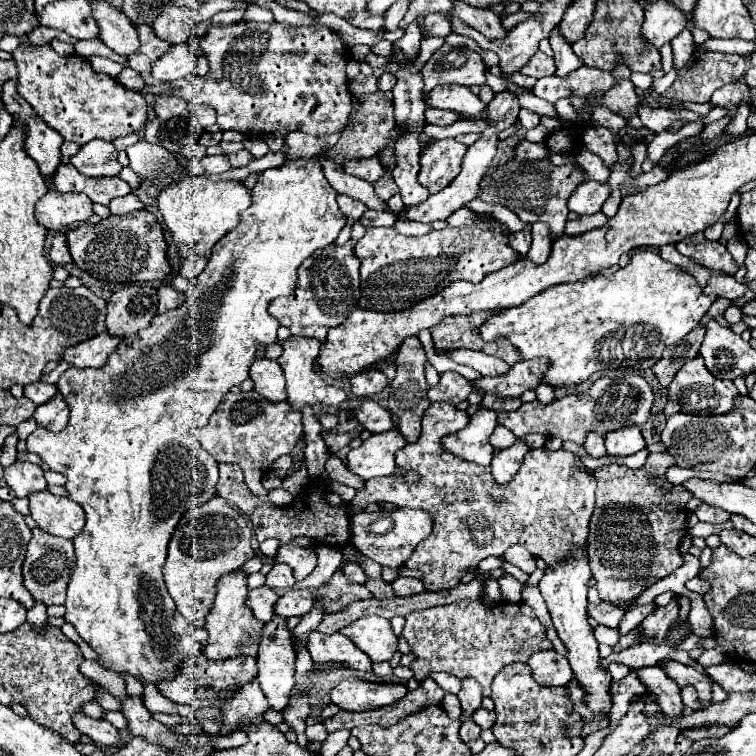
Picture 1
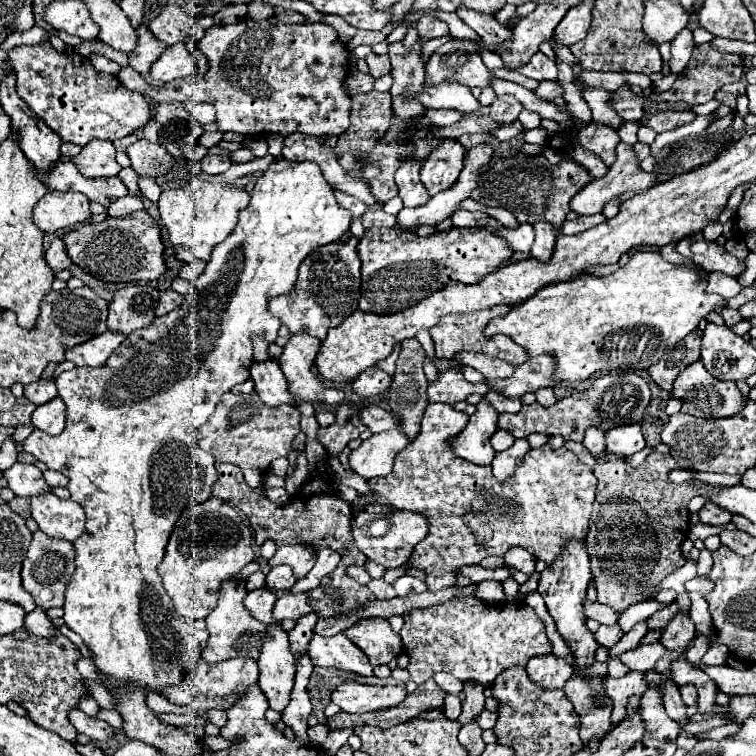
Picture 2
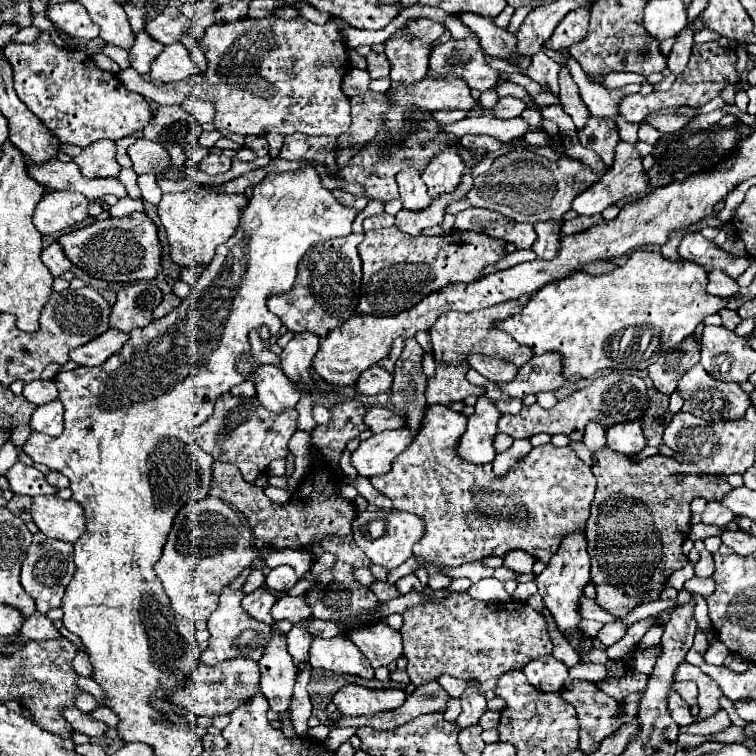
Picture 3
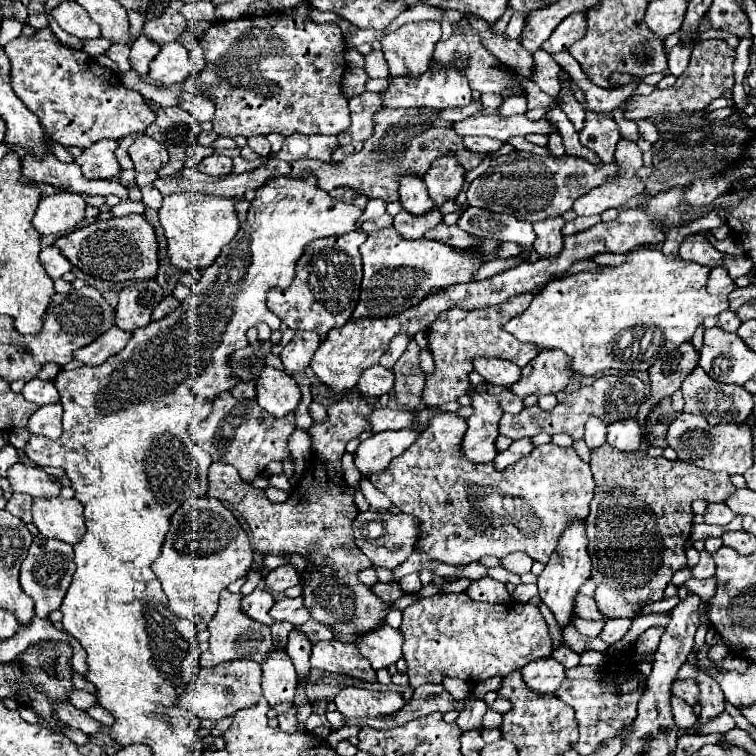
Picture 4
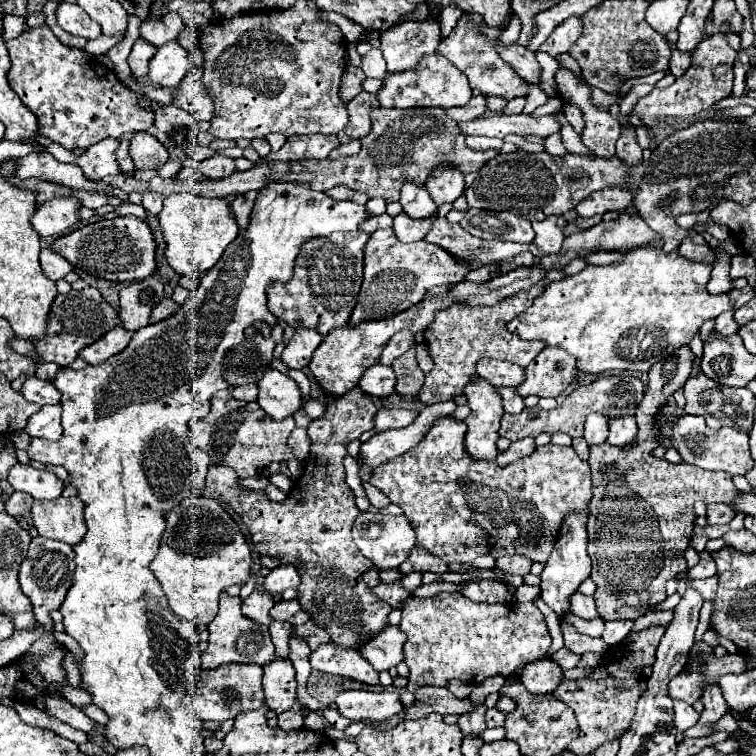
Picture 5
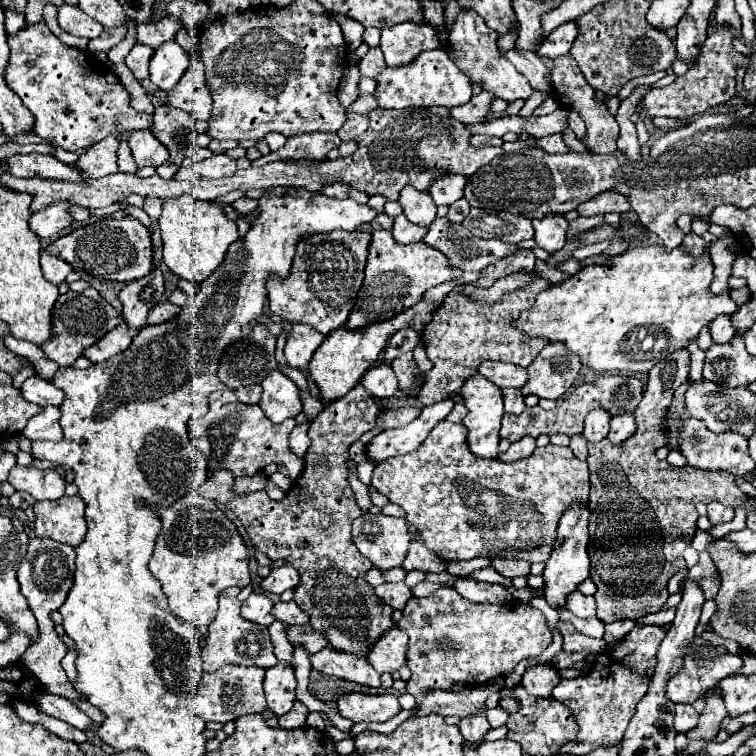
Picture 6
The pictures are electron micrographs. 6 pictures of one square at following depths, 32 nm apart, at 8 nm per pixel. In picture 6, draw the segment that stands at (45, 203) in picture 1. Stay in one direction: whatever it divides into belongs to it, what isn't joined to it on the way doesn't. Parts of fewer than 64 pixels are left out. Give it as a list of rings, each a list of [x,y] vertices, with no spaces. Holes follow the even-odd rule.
[[[58,200],[40,212],[34,212],[30,218],[30,228],[36,232],[40,238],[52,238],[58,236],[62,230],[66,230],[74,218],[70,214],[70,208],[74,204],[68,200]]]

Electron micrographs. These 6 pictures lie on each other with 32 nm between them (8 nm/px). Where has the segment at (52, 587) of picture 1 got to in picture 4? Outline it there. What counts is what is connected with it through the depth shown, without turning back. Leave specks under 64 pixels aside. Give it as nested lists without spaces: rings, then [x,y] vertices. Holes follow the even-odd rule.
[[[40,534],[34,536],[34,542],[28,548],[28,556],[20,568],[20,584],[22,584],[22,590],[28,596],[32,596],[34,606],[36,606],[34,608],[36,616],[48,618],[48,612],[60,608],[62,598],[66,594],[66,588],[70,586],[72,574],[74,574],[74,550],[72,550],[72,546],[66,542],[60,542],[60,540],[44,538]],[[48,552],[60,552],[60,554],[48,554]]]

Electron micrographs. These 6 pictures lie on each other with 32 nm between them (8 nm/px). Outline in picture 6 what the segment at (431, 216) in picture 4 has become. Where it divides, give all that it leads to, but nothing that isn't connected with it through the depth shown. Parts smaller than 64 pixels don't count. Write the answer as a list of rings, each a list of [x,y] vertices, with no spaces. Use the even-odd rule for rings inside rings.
[[[404,214],[394,218],[394,228],[392,234],[396,238],[396,242],[400,244],[412,244],[412,242],[420,242],[424,238],[424,234],[428,232],[428,226],[420,226],[420,224],[412,224],[410,220],[406,220]]]

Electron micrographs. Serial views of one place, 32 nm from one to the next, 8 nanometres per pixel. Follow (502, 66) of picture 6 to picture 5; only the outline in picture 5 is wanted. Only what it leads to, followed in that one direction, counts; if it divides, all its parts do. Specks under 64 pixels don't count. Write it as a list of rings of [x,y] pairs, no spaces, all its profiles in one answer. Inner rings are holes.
[[[462,14],[456,28],[452,30],[452,34],[446,40],[440,40],[436,52],[442,54],[446,60],[450,60],[458,70],[462,70],[468,76],[470,86],[478,88],[484,94],[502,96],[506,100],[516,98],[516,96],[526,96],[528,94],[526,82],[490,46],[490,40],[498,38],[502,32],[502,27],[486,26],[480,20],[480,16],[476,16],[476,14]],[[482,32],[484,32],[484,36],[482,36]]]

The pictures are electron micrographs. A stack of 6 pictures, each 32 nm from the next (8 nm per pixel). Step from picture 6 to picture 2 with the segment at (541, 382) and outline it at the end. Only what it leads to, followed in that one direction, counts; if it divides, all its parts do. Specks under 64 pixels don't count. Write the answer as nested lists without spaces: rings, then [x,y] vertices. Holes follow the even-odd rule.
[[[536,356],[522,364],[518,364],[508,378],[486,380],[486,386],[494,392],[510,398],[522,398],[526,392],[536,392],[542,386],[556,386],[552,384],[552,360],[548,356]]]

